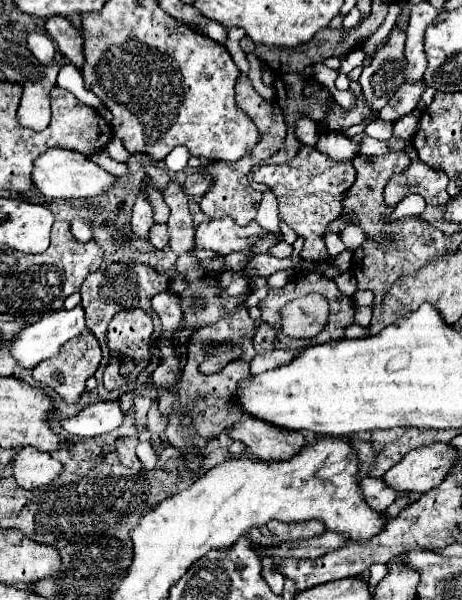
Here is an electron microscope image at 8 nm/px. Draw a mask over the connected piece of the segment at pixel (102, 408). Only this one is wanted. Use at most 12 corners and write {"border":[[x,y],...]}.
{"border":[[121,401],[85,407],[63,429],[81,439],[115,431],[127,415]]}

